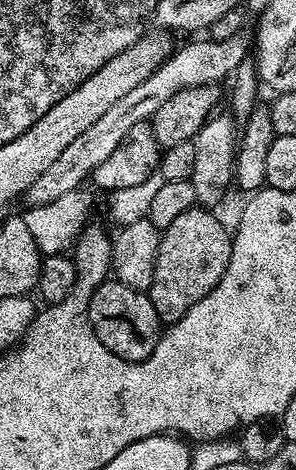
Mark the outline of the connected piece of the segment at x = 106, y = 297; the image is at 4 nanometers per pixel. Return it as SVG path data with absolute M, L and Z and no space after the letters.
M108 280L100 286L98 283L92 289L91 299L85 305L89 324L97 340L101 340L101 344L105 344L109 352L121 356L121 360L140 362L151 355L153 348L157 348L161 323L157 316L157 308L153 308L151 303L150 293L134 290L120 282Z

